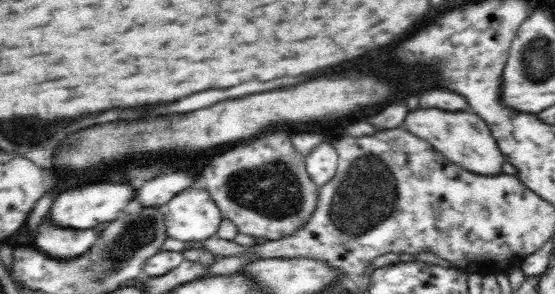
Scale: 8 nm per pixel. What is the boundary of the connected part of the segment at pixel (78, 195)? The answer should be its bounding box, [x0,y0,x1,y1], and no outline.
[51,183,135,229]

